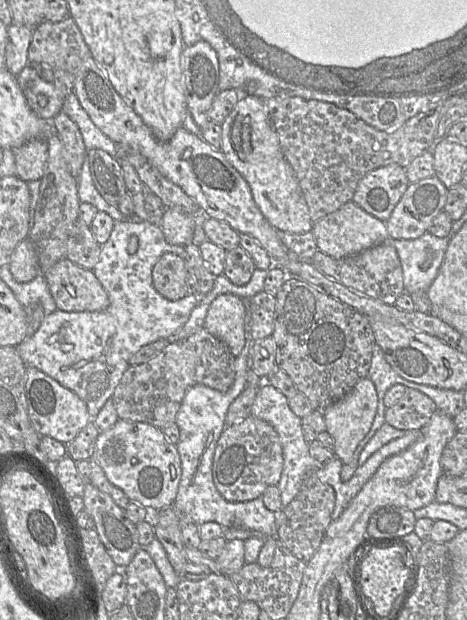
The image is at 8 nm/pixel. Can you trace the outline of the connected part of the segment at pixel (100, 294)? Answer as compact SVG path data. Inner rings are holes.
M67 257L42 275L58 310L94 312L103 311L109 306L108 294L93 271L75 264Z

